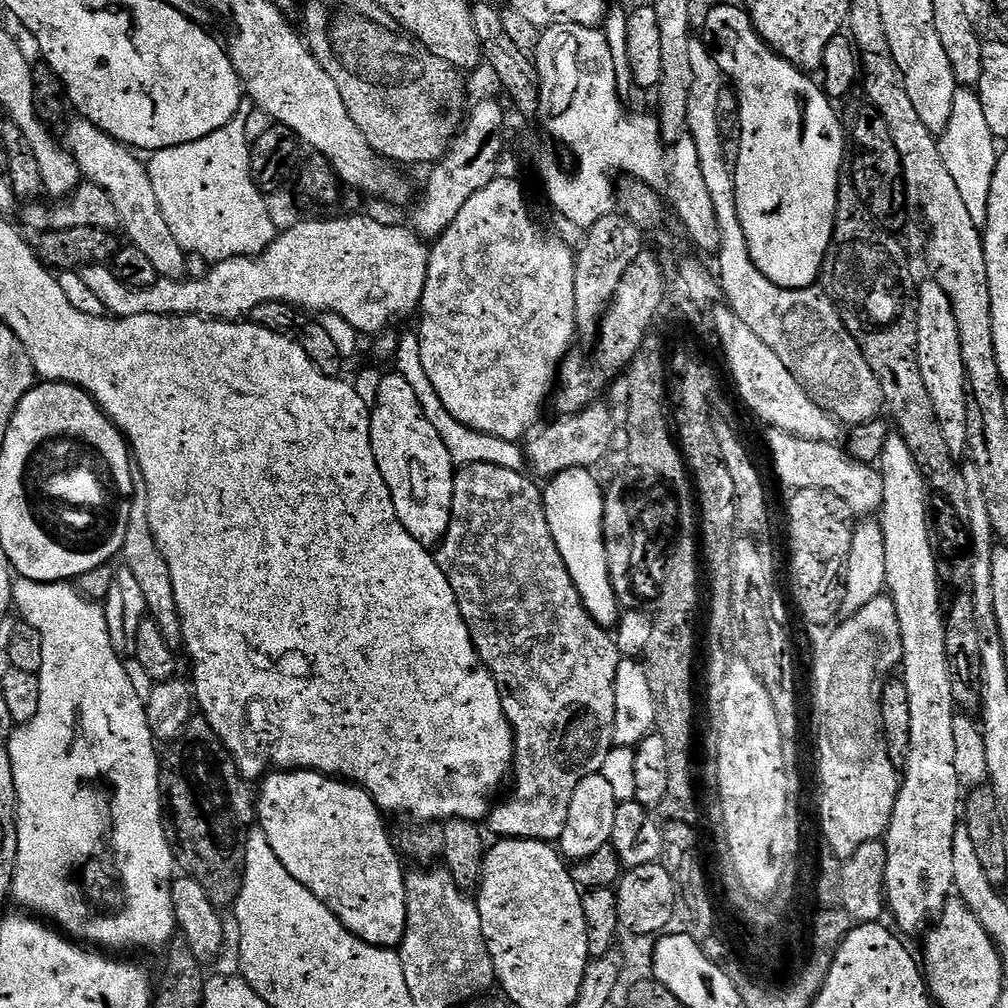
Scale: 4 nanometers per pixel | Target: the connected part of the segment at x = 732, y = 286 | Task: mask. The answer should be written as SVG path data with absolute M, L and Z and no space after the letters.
M692 38L690 44L691 69L693 71L693 84L689 92L689 112L687 122L687 135L692 137L694 145L698 146L699 165L702 166L702 176L706 178L706 189L710 192L710 199L714 204L714 212L717 214L717 228L721 232L720 270L718 269L718 279L724 291L724 298L727 307L754 334L758 334L760 344L765 349L778 358L782 358L782 366L806 390L806 394L814 403L827 412L833 421L841 425L849 424L855 426L864 424L867 420L875 420L881 415L884 403L883 392L879 386L879 380L874 374L874 370L867 365L866 358L863 357L862 350L859 349L859 339L852 337L848 333L848 328L844 325L845 317L835 300L831 300L827 292L819 287L810 288L783 288L770 278L766 278L758 266L750 258L750 250L746 242L746 234L742 230L742 222L738 218L738 206L736 205L736 178L733 165L724 157L724 136L720 133L720 91L726 88L726 77L720 71L718 62L714 62L712 53L708 51L703 39Z

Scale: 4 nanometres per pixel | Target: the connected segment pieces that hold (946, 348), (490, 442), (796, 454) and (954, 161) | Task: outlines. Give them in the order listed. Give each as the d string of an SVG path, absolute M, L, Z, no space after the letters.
M928 278L917 285L918 304L918 364L924 379L924 385L932 398L934 410L942 427L946 431L947 444L954 459L960 460L967 453L967 437L961 434L966 426L965 398L967 380L965 364L962 362L961 336L954 319L953 307L946 292L934 278Z
M417 333L403 334L397 341L396 355L394 357L395 371L401 375L408 385L412 387L416 400L418 400L421 409L430 424L439 432L443 442L448 448L448 452L456 466L466 464L488 464L500 466L506 470L515 472L524 472L527 467L527 455L523 447L513 440L494 438L492 435L484 435L472 428L466 427L465 424L457 422L446 410L442 400L438 398L437 391L430 383L430 378L425 377L425 371L421 362L420 338Z
M773 428L767 431L768 446L779 480L791 491L826 489L842 497L847 507L859 512L870 504L879 505L882 499L882 480L879 469L873 465L859 464L831 441L802 439Z
M958 88L955 92L950 122L947 129L939 137L940 153L942 160L961 193L962 202L974 216L974 202L976 202L976 184L986 184L990 190L990 182L993 180L993 171L996 169L998 154L994 145L996 139L988 128L988 122L984 117L979 95L970 88Z

